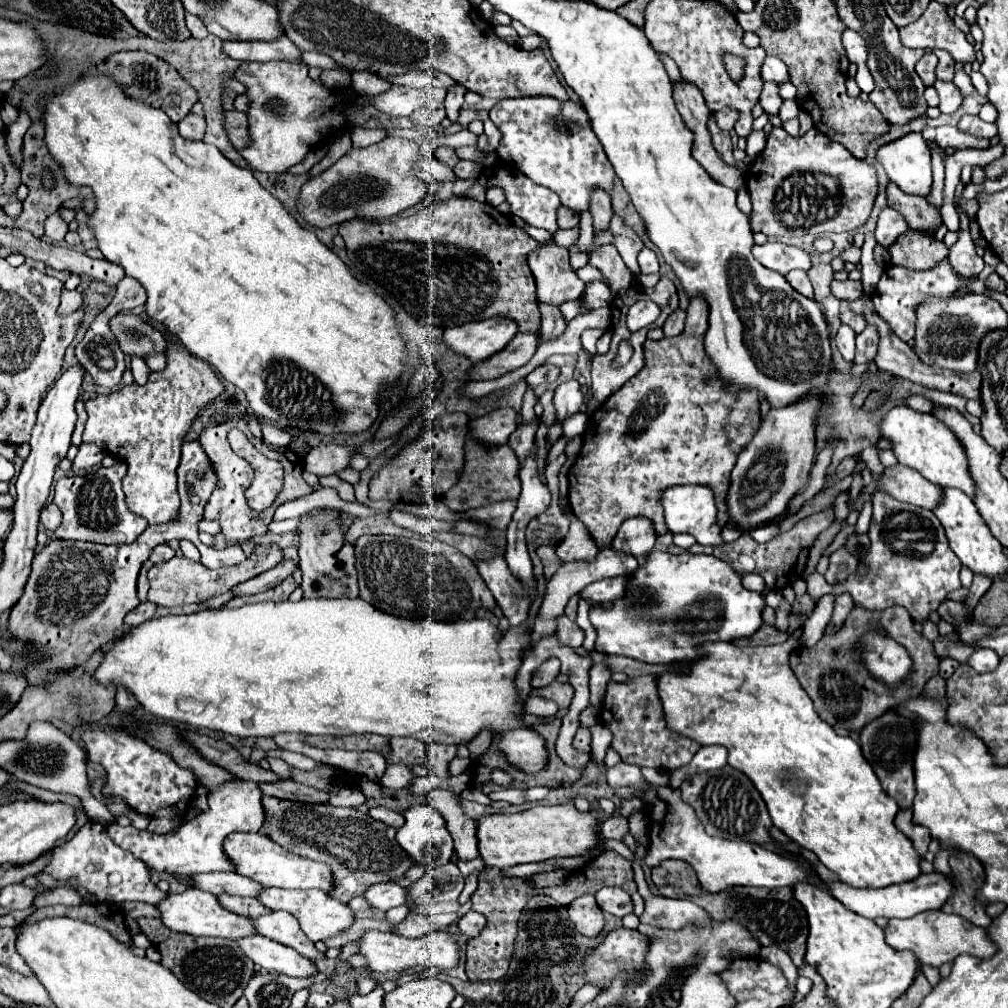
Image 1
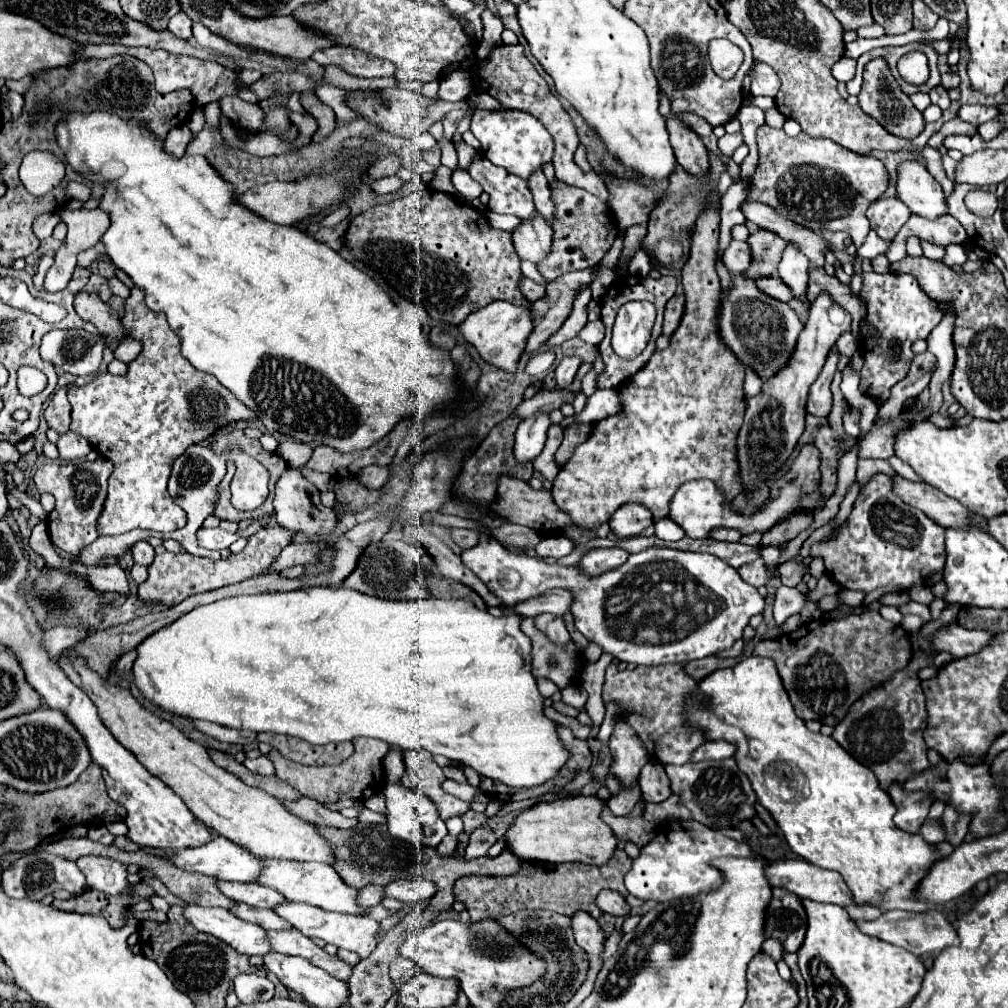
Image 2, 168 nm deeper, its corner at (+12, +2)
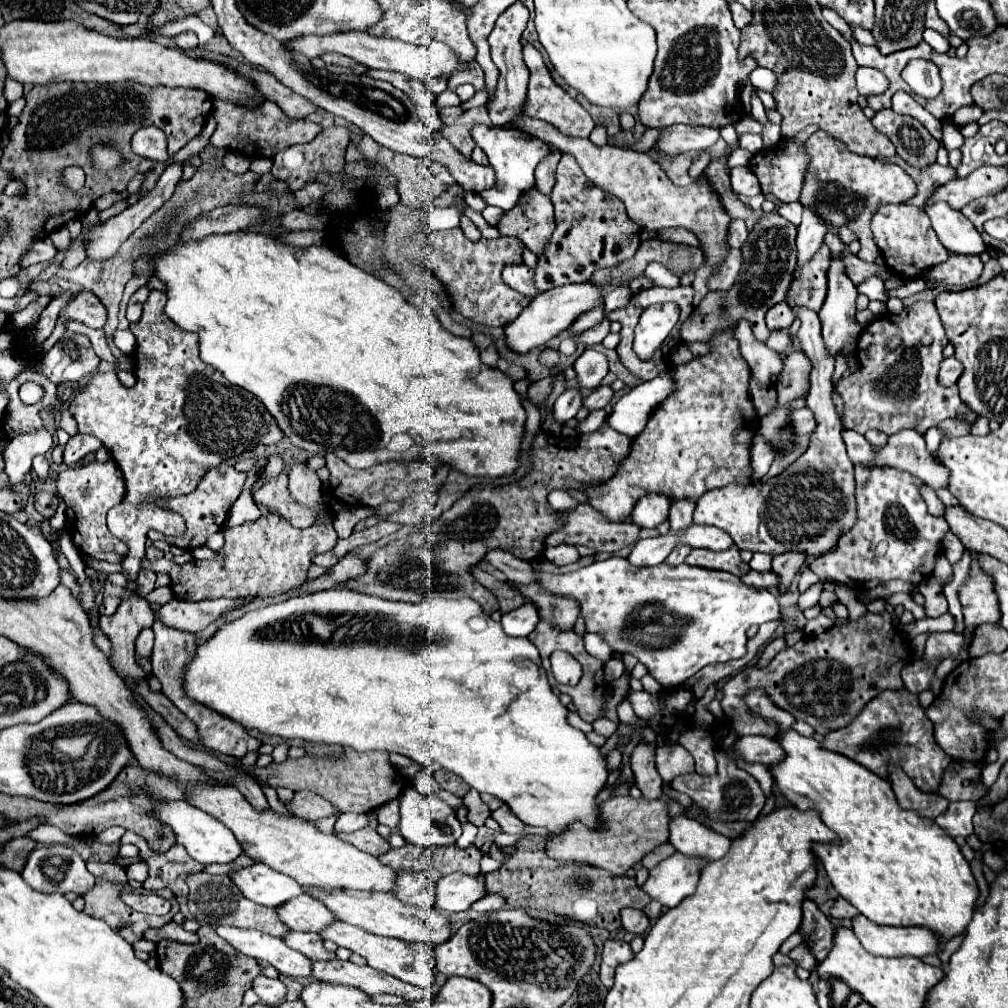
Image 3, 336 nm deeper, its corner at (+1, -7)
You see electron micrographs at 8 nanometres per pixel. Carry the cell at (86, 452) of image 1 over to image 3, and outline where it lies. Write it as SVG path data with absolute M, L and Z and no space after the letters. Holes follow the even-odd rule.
M76 434L64 446L64 464L72 466L72 464L80 462L84 456L94 454L98 448L100 448L98 438L88 436L88 434Z

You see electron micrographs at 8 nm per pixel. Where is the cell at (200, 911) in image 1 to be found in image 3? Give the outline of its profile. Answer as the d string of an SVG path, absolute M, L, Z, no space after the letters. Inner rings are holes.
M218 926L216 934L230 942L240 954L272 964L286 976L310 976L310 960L304 954L288 948L280 938L262 934L258 930L244 930L236 926Z

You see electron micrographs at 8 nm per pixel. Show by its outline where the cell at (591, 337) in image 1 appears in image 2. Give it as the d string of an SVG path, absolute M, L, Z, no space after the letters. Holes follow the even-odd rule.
M601 320L595 321L595 323L587 323L581 331L579 331L579 339L583 339L585 343L591 343L591 345L599 345L605 335L605 327Z

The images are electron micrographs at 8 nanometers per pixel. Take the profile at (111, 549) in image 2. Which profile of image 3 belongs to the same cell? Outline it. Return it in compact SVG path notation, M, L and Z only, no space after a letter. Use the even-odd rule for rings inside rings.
M218 464L214 468L210 468L200 484L196 486L194 492L186 494L186 496L178 496L176 500L166 500L166 508L178 512L184 516L186 520L186 534L180 536L180 538L170 538L170 536L164 536L164 534L158 534L158 532L150 532L148 538L150 540L166 540L168 544L174 544L178 548L184 548L184 550L196 550L196 548L202 548L206 546L208 542L208 536L218 532L222 528L222 524L226 522L226 516L232 508L232 504L236 502L236 498L240 496L242 492L242 486L246 482L246 472L238 472L234 466L228 466L228 464Z

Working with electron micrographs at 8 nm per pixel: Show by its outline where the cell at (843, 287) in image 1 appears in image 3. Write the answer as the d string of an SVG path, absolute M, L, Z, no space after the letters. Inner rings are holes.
M822 246L818 250L818 254L814 254L814 258L810 262L806 262L806 266L802 266L802 270L796 268L794 282L790 286L786 300L790 304L804 304L818 312L824 304L828 268L830 268L830 250L826 250L826 246Z

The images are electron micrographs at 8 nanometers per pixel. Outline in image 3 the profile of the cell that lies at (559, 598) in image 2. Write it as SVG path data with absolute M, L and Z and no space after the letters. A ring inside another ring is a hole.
M526 600L520 608L502 616L502 626L508 636L528 636L536 628L538 620L540 616L536 606L530 600Z

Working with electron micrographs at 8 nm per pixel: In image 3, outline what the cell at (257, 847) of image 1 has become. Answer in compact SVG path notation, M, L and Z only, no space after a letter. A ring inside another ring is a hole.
M302 886L302 892L320 900L338 920L358 926L376 936L400 938L404 942L426 942L430 944L430 948L448 940L450 936L450 922L442 918L438 910L434 908L422 910L422 908L402 904L398 898L384 892L362 892L362 890L344 890L344 888L322 890L316 886Z

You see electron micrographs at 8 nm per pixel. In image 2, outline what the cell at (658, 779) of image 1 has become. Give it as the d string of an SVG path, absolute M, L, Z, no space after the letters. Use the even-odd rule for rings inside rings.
M649 761L641 769L639 783L641 783L645 803L663 803L671 795L671 781L661 763Z

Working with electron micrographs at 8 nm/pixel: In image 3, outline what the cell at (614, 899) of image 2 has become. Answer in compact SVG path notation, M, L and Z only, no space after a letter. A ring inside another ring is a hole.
M626 908L622 910L620 916L622 916L622 926L632 934L644 934L644 930L650 926L650 920L642 910Z

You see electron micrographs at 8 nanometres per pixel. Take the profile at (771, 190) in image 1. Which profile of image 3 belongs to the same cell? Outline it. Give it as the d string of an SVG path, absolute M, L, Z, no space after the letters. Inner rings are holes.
M822 130L814 132L806 140L804 150L806 150L806 156L810 162L808 162L806 174L804 174L800 204L804 208L814 210L826 222L828 228L834 228L834 226L850 228L860 240L862 260L874 262L876 256L880 254L880 250L872 238L870 220L878 206L910 200L916 194L914 180L900 166L896 166L888 160L858 156L858 154L850 152L842 142L838 142L836 138L828 136Z

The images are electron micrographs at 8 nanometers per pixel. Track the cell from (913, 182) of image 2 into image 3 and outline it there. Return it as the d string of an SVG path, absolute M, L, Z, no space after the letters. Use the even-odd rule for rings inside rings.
M934 202L926 206L926 214L944 248L960 254L980 254L986 250L986 244L974 224L966 220L960 210L950 208L948 202Z

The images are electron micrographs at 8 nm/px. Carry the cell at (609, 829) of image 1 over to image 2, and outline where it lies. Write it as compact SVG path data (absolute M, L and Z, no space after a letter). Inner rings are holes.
M635 781L633 785L623 787L615 797L611 797L607 805L613 815L629 815L639 801L641 801L641 789L639 789L639 783Z

